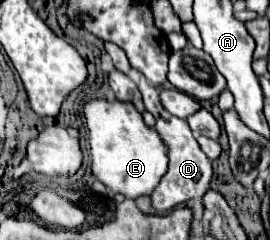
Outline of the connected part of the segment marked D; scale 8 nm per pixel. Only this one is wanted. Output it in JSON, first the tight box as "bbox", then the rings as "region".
{"bbox":[138,77,212,211],"region":[[[140,77],[138,81],[138,89],[142,93],[146,111],[150,111],[156,119],[154,129],[158,131],[160,139],[164,141],[166,149],[168,149],[168,171],[164,173],[164,177],[160,179],[158,187],[152,191],[150,199],[152,199],[152,207],[156,211],[170,211],[174,207],[178,207],[180,203],[194,199],[194,197],[202,197],[206,189],[210,189],[210,179],[212,179],[212,161],[202,153],[202,149],[198,147],[188,123],[184,119],[178,117],[170,117],[170,113],[164,111],[164,107],[160,107],[160,99],[158,99],[158,89],[148,85],[148,81],[144,77]]]}

